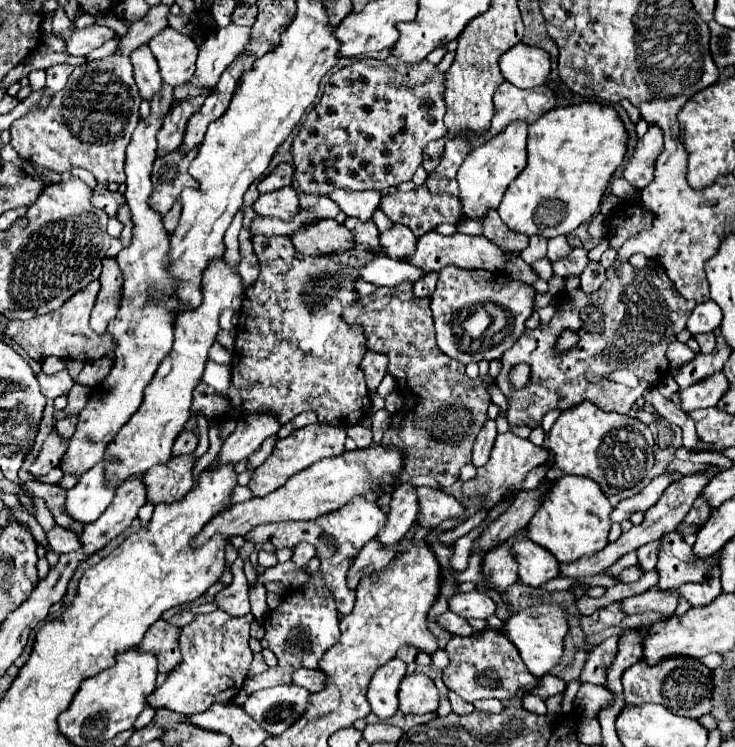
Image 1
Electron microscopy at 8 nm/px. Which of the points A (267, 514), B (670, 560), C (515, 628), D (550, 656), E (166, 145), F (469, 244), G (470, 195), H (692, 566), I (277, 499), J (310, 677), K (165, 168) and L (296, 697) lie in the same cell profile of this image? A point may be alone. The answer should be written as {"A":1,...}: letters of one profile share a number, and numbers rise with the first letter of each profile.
{"A":1,"B":2,"C":3,"D":3,"E":4,"F":5,"G":6,"H":2,"I":1,"J":7,"K":8,"L":9}

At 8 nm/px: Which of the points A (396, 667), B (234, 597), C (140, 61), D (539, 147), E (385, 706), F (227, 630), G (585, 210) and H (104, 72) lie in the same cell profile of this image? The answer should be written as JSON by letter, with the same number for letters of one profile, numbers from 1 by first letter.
{"A":1,"B":2,"C":3,"D":4,"E":1,"F":5,"G":4,"H":6}

